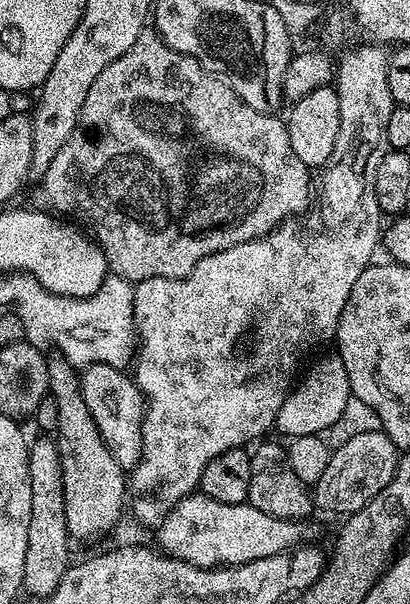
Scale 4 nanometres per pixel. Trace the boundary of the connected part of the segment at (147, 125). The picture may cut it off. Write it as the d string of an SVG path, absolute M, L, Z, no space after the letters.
M146 30L135 38L135 46L127 50L95 82L91 82L91 90L87 90L87 98L83 102L83 110L77 119L77 129L73 136L65 143L63 150L55 154L45 172L43 183L49 200L58 208L56 211L69 212L74 208L87 223L93 227L92 235L99 247L105 252L105 263L108 271L124 280L136 282L147 278L179 279L186 276L204 256L227 250L236 244L248 240L257 240L266 236L284 224L304 213L311 204L311 172L299 158L295 158L295 150L291 150L289 129L280 115L251 110L247 102L243 102L235 94L235 90L216 72L209 72L195 58L184 56L179 50L169 48L161 41L156 31Z

